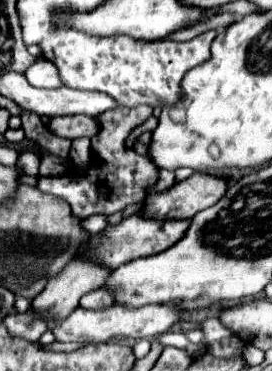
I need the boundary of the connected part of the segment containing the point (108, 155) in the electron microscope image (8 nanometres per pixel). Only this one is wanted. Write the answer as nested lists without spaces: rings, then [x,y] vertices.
[[[134,107],[134,109],[114,109],[98,115],[100,131],[94,135],[90,151],[92,161],[88,165],[82,165],[80,169],[74,169],[66,175],[56,177],[38,177],[38,189],[50,195],[56,195],[70,203],[72,215],[78,219],[86,219],[90,215],[112,215],[116,211],[122,211],[126,205],[132,203],[144,203],[148,191],[158,181],[158,169],[150,163],[150,159],[140,157],[132,149],[126,147],[128,135],[142,125],[152,115],[152,107]]]

